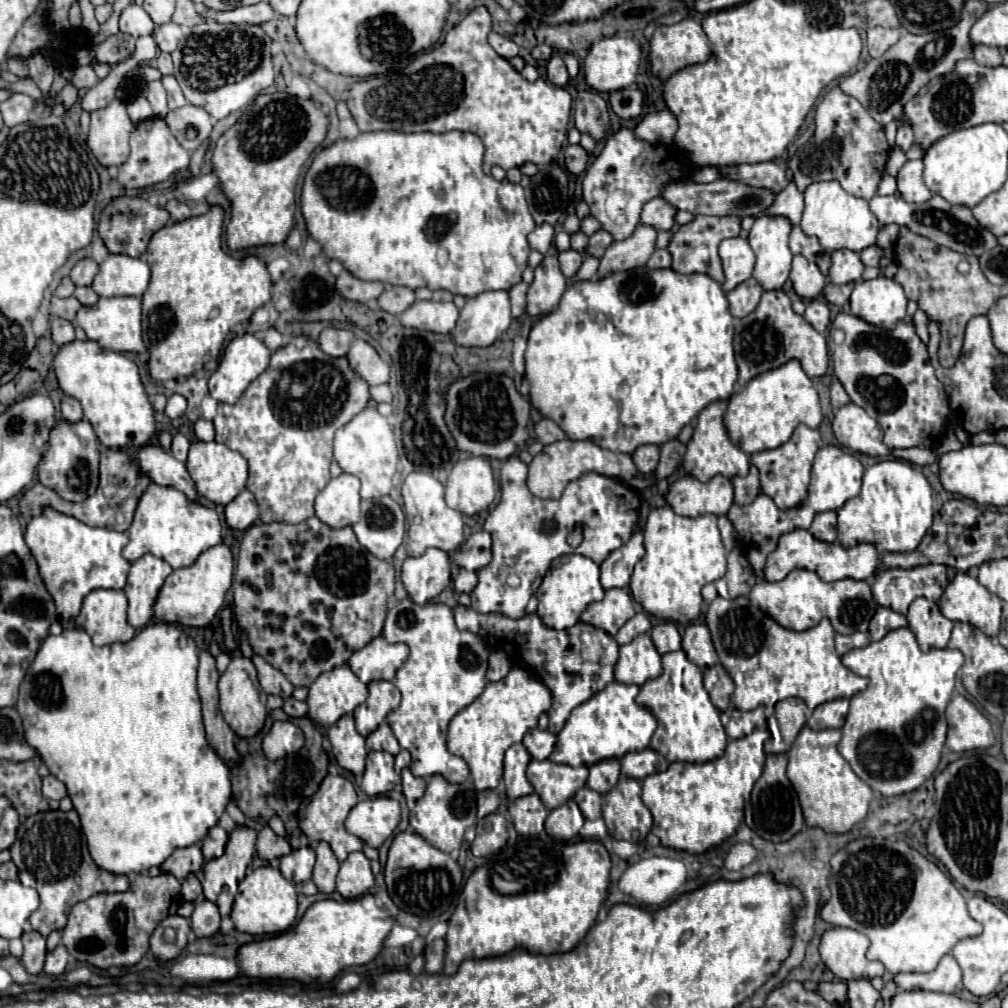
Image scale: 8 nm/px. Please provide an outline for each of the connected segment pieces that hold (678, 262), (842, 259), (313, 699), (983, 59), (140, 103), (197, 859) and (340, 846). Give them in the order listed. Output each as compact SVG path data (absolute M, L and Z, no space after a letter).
M696 215L690 223L682 225L670 239L668 251L672 255L672 269L676 273L706 273L714 277L714 281L722 283L722 263L718 257L718 245L722 239L738 237L740 235L740 223L742 219L736 215L724 215L724 217L708 217L708 215Z
M836 249L830 253L830 269L828 279L834 285L846 285L850 281L862 279L864 265L860 261L860 255L850 249Z
M344 663L328 673L322 673L314 685L308 687L308 717L322 725L334 725L342 715L352 713L368 697L366 683L362 683Z
M978 45L974 49L974 61L978 61L980 65L986 65L986 67L998 67L998 65L1002 65L1002 55L996 47Z
M136 97L134 101L128 103L128 115L134 123L142 123L146 119L150 119L154 113L152 113L152 107L148 103L148 99L144 97Z
M190 845L186 849L176 849L164 863L162 863L162 871L174 875L178 881L182 881L186 875L190 873L198 873L204 867L206 859L204 853L200 849L200 845Z
M328 775L322 781L318 793L314 793L310 799L300 805L297 813L298 827L310 841L326 841L332 847L338 861L344 861L350 853L362 851L362 845L364 845L358 837L350 835L344 827L344 819L356 803L358 803L358 797L356 797L354 785L340 775Z

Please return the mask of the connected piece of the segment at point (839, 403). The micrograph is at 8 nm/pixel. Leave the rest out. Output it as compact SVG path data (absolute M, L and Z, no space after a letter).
M834 381L834 383L832 383L832 393L830 393L830 397L832 397L832 407L834 407L834 411L850 403L850 397L848 397L848 393L844 391L844 387L842 387L840 381Z

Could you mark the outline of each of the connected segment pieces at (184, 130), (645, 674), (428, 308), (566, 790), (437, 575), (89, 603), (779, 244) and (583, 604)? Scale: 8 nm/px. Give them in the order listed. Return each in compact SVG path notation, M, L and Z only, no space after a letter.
M184 105L182 109L170 111L166 115L166 123L178 143L192 153L208 139L214 119L202 107Z
M640 633L630 645L620 647L620 659L614 669L614 677L620 683L642 685L662 673L660 653L656 651L650 633Z
M416 301L400 315L404 327L414 327L432 333L450 333L458 321L458 307L450 301Z
M548 759L544 761L530 761L526 769L526 777L532 783L534 791L542 797L542 803L546 809L556 809L558 805L564 805L568 799L574 797L578 789L586 785L588 767L570 767L570 765L558 765Z
M428 549L420 557L408 557L402 565L400 577L410 599L418 605L424 605L450 585L448 553Z
M94 589L84 597L76 623L90 633L94 645L126 643L136 635L136 629L126 621L126 609L124 591Z
M758 217L750 229L748 243L756 255L752 277L764 291L782 289L788 279L792 253L788 249L790 221L784 217Z
M562 555L552 561L542 585L536 591L538 597L538 617L550 629L568 629L580 621L582 611L594 603L602 601L604 589L600 585L600 567L584 555Z

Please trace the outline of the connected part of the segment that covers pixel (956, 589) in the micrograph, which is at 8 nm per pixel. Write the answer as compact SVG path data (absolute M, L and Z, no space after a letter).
M956 573L938 605L942 615L950 621L970 623L990 637L996 637L1000 631L1000 597L990 593L968 573Z

